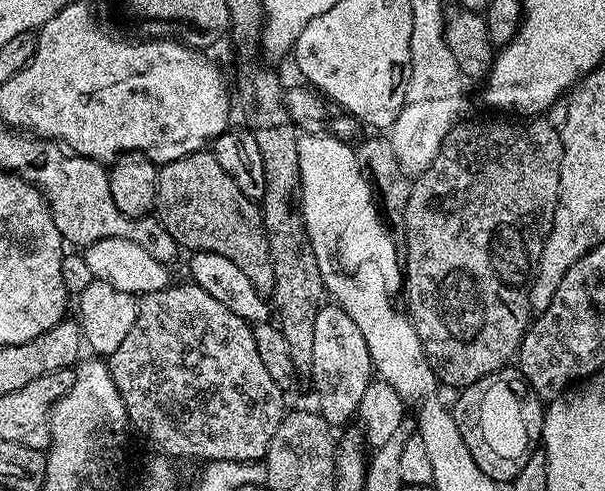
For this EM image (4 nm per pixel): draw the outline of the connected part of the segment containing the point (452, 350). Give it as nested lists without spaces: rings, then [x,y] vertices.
[[[531,117],[526,121],[515,121],[519,123],[466,123],[460,121],[455,124],[453,129],[449,129],[449,133],[445,137],[445,141],[441,141],[441,149],[437,149],[437,157],[433,157],[433,165],[429,165],[429,169],[422,171],[420,175],[412,182],[411,192],[409,193],[409,201],[405,205],[405,209],[401,212],[403,219],[403,231],[407,234],[407,255],[405,251],[405,270],[401,275],[401,291],[403,287],[403,295],[407,298],[406,314],[411,320],[411,324],[417,329],[417,337],[421,337],[421,345],[423,351],[427,355],[427,359],[431,362],[432,369],[435,370],[436,380],[440,384],[448,383],[454,389],[462,389],[468,387],[473,381],[477,381],[481,377],[485,377],[489,373],[499,371],[502,367],[508,366],[518,356],[519,346],[523,343],[523,334],[529,330],[533,322],[533,312],[531,310],[531,281],[535,278],[536,270],[539,266],[539,258],[541,257],[541,249],[545,245],[545,241],[551,232],[553,225],[553,217],[557,209],[557,201],[559,200],[559,170],[563,164],[563,136],[561,131],[554,128],[546,117]]]

